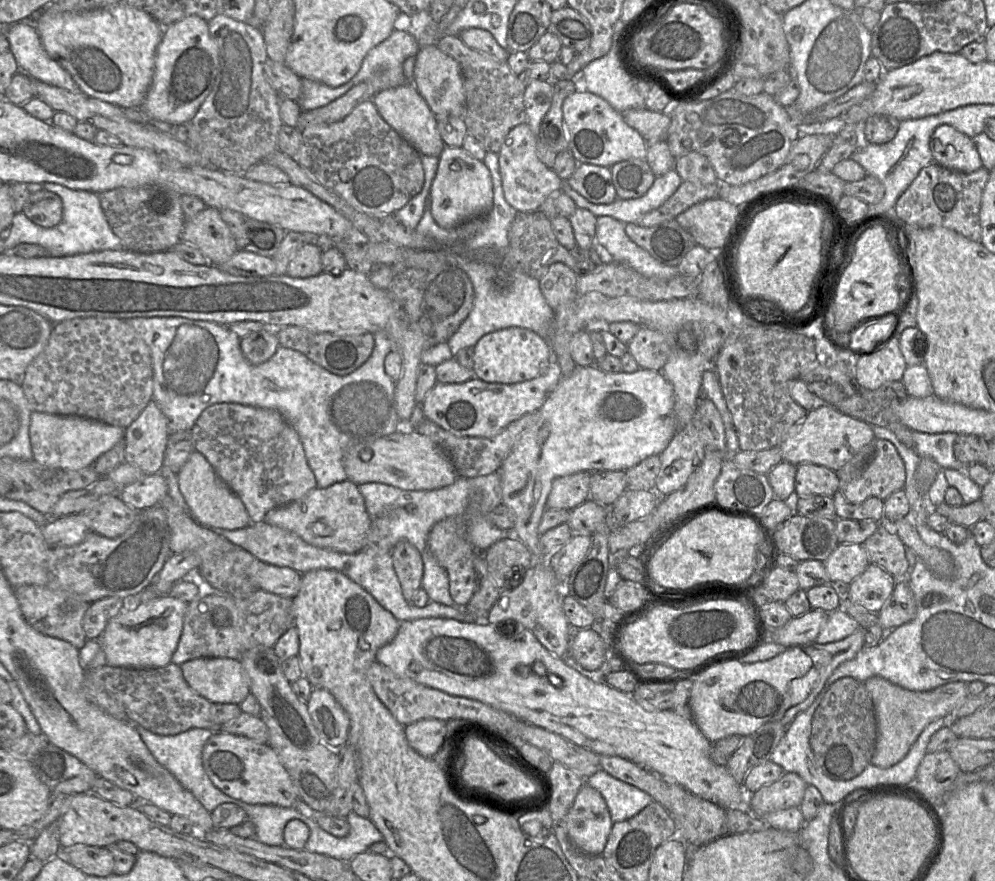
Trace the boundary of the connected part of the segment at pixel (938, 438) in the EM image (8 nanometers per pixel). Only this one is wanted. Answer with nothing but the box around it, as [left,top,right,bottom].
[912,431,967,472]

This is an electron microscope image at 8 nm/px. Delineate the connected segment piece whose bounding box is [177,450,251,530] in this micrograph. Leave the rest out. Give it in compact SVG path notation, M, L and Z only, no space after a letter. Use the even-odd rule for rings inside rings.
M193 450L177 474L179 490L183 495L192 518L202 526L237 530L251 523L240 498L217 476L206 458Z

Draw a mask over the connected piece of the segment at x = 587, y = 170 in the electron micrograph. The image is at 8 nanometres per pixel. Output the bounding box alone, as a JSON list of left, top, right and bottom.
[567,163,618,204]

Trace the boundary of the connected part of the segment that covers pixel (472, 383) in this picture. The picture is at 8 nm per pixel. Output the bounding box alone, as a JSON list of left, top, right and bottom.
[421,352,561,437]

